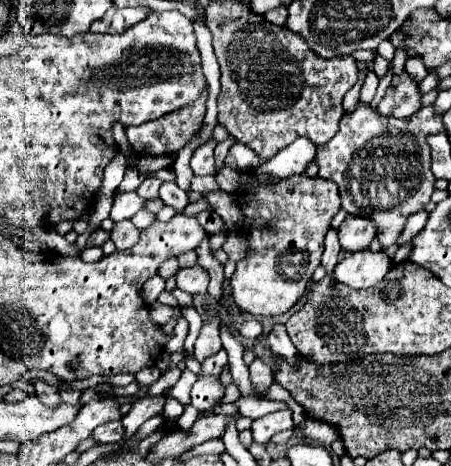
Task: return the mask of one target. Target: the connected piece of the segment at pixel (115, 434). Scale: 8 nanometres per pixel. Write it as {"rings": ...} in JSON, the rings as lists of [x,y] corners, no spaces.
{"rings":[[[120,421],[104,423],[98,429],[94,429],[94,435],[92,435],[92,439],[98,443],[118,443],[122,441],[122,437],[124,437],[124,429]]]}

